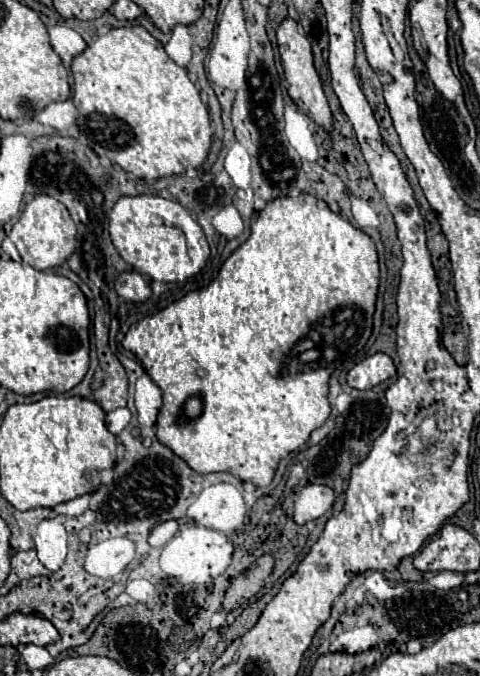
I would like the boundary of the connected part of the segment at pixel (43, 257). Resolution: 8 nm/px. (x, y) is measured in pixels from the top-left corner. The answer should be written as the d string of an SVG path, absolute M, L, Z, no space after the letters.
M36 195L22 211L20 219L14 223L12 231L8 233L10 241L16 245L22 261L38 271L48 271L58 265L62 265L72 253L75 252L78 244L77 228L68 213L68 209L48 197L48 195Z

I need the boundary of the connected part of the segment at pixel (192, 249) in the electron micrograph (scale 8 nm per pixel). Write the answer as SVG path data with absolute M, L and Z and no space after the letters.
M158 195L120 197L110 211L110 239L120 257L152 281L186 281L196 275L210 257L204 231L192 215L180 203Z

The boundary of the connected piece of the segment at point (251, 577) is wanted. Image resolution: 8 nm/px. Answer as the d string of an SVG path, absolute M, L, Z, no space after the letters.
M262 555L248 567L248 571L244 571L236 579L232 579L232 585L226 591L222 609L226 613L230 613L236 607L240 607L244 601L252 599L264 587L268 575L272 573L272 567L274 567L274 559L270 555Z

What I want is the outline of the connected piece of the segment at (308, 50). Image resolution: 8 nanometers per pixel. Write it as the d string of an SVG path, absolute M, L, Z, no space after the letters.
M286 17L280 25L278 25L278 31L276 31L276 37L278 37L278 51L280 51L280 57L282 57L282 67L284 67L284 73L288 75L288 95L292 97L292 101L296 105L302 103L302 111L314 119L322 129L330 131L332 129L332 113L330 113L330 107L328 107L328 101L326 101L326 95L324 95L324 89L322 89L322 81L314 69L314 57L312 57L312 47L310 47L310 41L306 39L306 35L298 33L298 25L292 17Z

